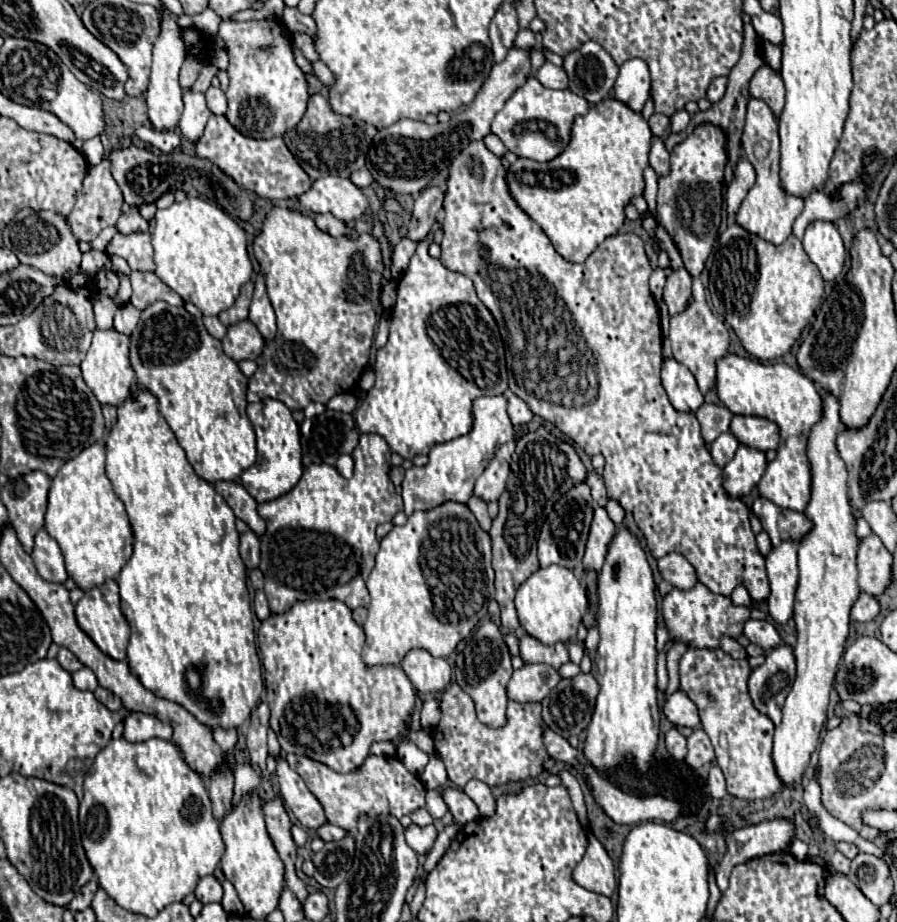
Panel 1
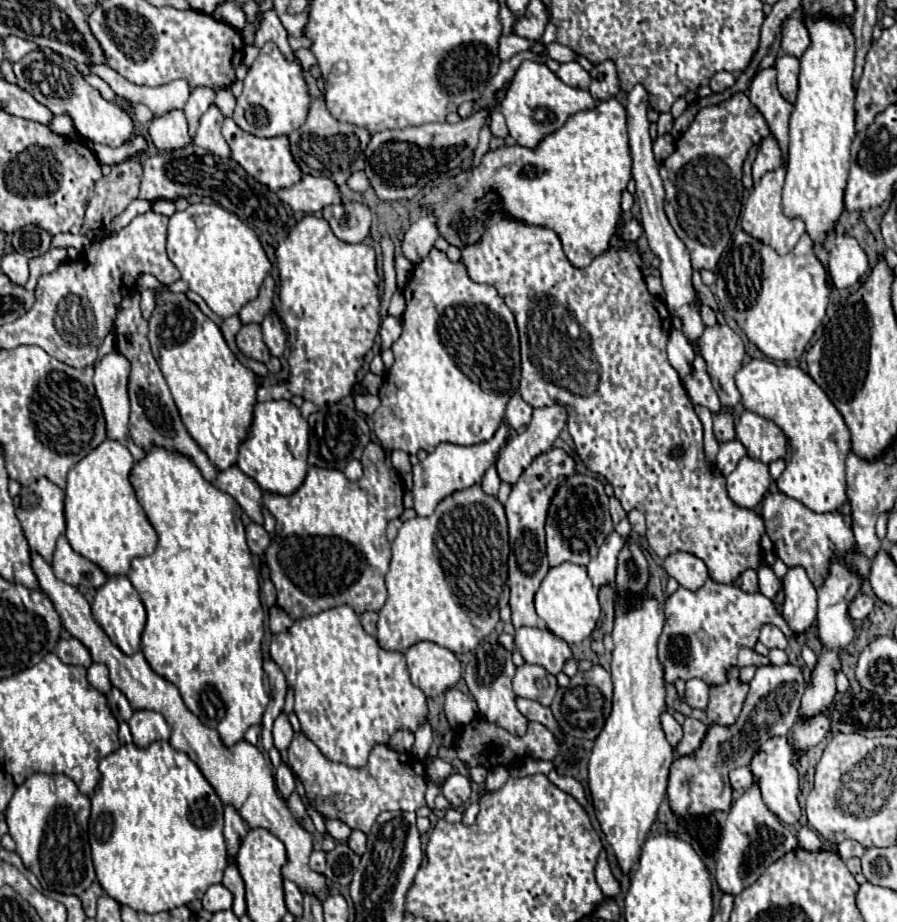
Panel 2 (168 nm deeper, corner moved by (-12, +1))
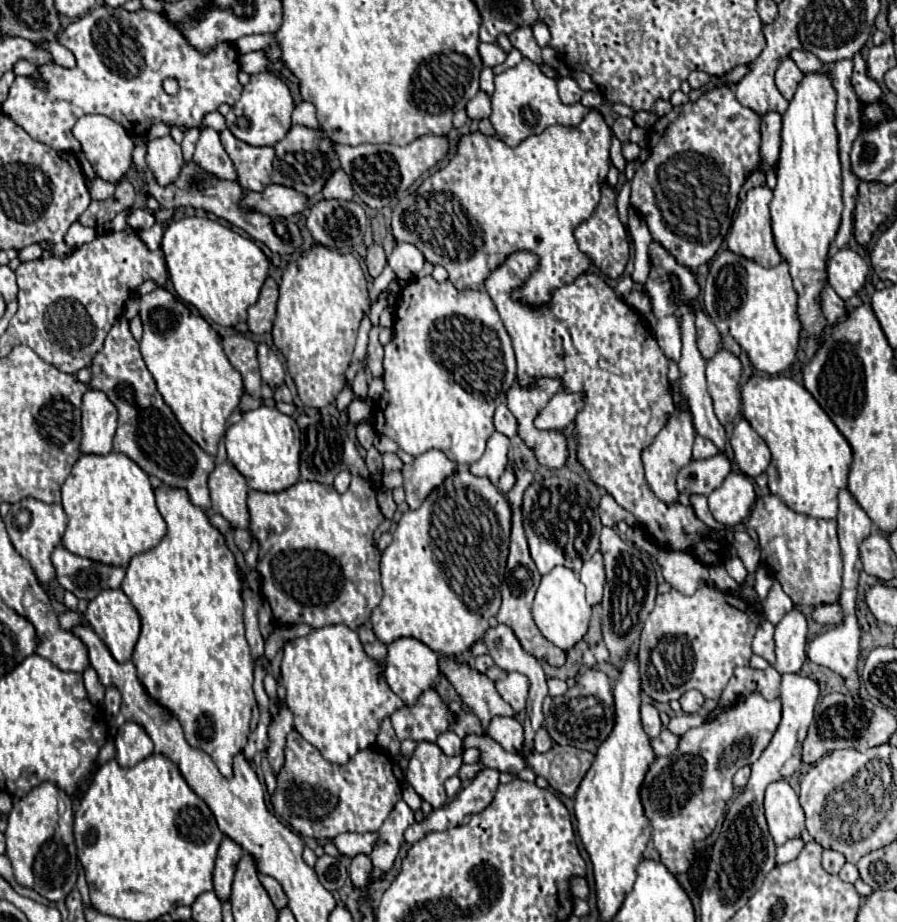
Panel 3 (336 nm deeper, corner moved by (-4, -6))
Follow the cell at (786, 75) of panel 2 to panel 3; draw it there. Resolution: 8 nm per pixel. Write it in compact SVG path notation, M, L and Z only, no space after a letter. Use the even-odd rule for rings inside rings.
M785 57L785 59L781 61L781 65L779 65L777 73L775 73L775 83L777 83L777 89L781 91L781 95L783 95L787 101L793 99L795 89L797 89L797 83L801 81L801 75L803 75L803 73L799 71L799 67L797 67L789 57Z

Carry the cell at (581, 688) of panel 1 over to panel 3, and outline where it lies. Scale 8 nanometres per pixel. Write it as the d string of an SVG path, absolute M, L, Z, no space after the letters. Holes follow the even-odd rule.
M587 669L581 673L575 687L567 689L567 693L561 697L553 697L551 711L545 717L545 729L557 745L595 751L613 729L613 695L609 677L597 669Z

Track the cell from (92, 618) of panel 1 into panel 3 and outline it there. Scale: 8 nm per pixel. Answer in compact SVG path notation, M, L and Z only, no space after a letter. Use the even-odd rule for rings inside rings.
M121 589L101 591L93 601L89 601L85 619L89 621L93 631L99 635L99 639L107 645L107 649L111 651L111 655L115 657L117 663L125 663L131 659L133 647L135 647L139 631L141 631L141 623L139 623L139 615L137 615L135 607L131 605L131 601L127 599L127 595Z

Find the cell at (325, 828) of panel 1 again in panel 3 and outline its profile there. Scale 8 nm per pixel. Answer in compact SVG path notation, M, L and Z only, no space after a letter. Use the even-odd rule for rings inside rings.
M359 853L359 855L355 855L351 859L349 877L351 877L351 881L353 881L355 887L359 887L359 889L367 887L367 883L369 883L369 857L367 855Z

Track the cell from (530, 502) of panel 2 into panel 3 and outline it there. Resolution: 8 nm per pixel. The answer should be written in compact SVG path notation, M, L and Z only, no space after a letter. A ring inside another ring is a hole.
M517 469L515 471L517 475L517 483L513 485L513 489L507 493L507 499L509 499L509 505L511 505L511 545L509 545L509 559L507 559L507 575L501 583L501 595L503 595L503 603L501 603L501 609L497 613L497 621L511 627L513 633L517 635L517 639L521 641L521 645L525 647L525 651L529 651L531 655L539 657L539 659L545 659L549 665L555 665L555 667L561 667L565 663L565 653L559 649L559 647L553 647L553 643L549 643L537 629L533 617L531 617L531 603L533 603L533 597L535 597L535 591L539 587L539 581L541 581L541 575L531 559L531 553L529 553L529 545L527 545L527 537L525 537L525 529L523 529L523 513L521 513L521 503L523 503L523 493L525 489L535 481L533 473L527 471L527 469Z

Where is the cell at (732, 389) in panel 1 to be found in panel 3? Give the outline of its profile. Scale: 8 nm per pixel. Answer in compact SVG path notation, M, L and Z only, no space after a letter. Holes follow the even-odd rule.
M749 377L741 389L741 409L743 417L751 427L765 439L771 449L771 465L767 469L769 489L785 505L797 513L805 513L815 519L835 519L837 517L837 491L847 485L849 465L851 465L851 447L847 439L839 433L829 415L819 407L813 395L793 381L791 377Z

